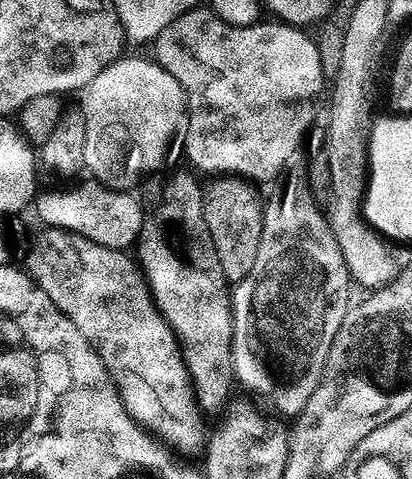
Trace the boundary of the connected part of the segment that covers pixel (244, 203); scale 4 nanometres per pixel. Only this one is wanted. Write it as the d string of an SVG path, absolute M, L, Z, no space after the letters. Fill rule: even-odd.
M222 176L213 186L204 190L205 218L211 239L215 243L215 252L219 254L219 263L223 267L226 281L242 281L255 267L255 255L258 254L259 237L262 224L263 206L250 182L238 177Z

